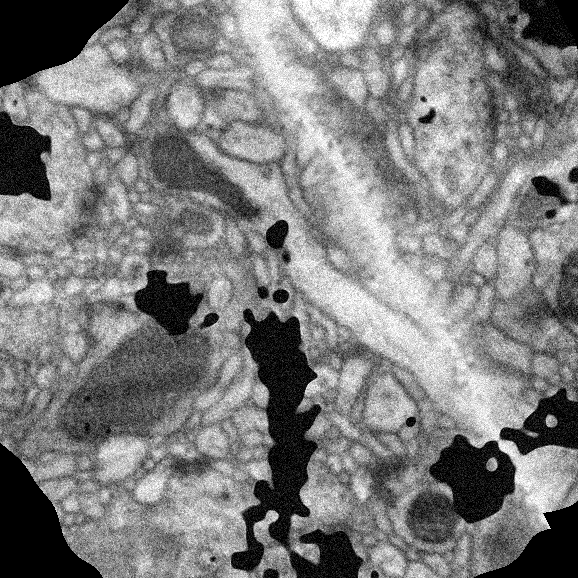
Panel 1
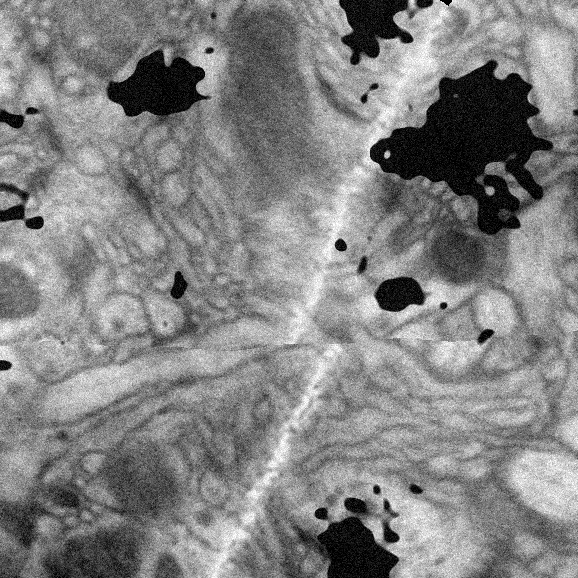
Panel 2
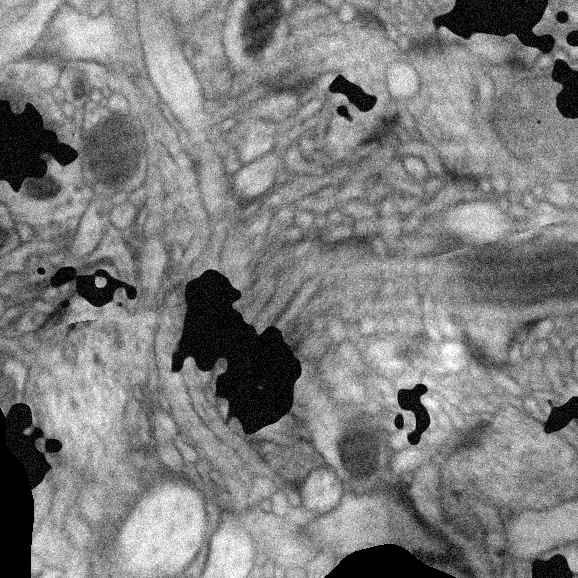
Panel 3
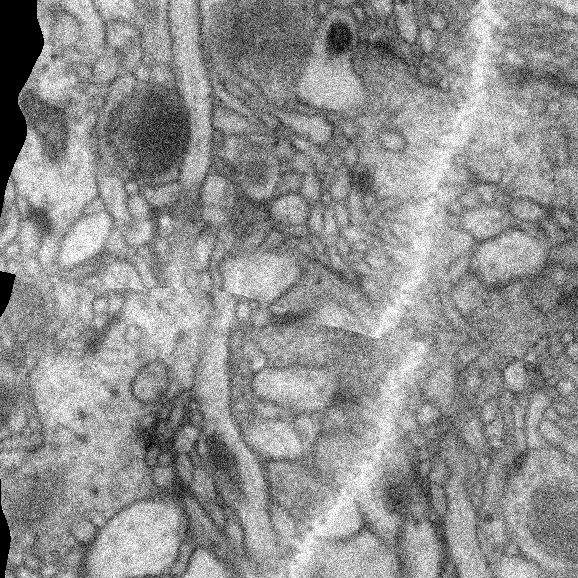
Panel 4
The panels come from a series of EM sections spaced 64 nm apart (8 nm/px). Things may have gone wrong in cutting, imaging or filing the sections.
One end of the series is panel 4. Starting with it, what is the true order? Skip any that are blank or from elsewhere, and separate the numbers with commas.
4, 3, 2, 1

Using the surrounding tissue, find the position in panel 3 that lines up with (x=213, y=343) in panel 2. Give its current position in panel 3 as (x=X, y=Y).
(x=229, y=231)

